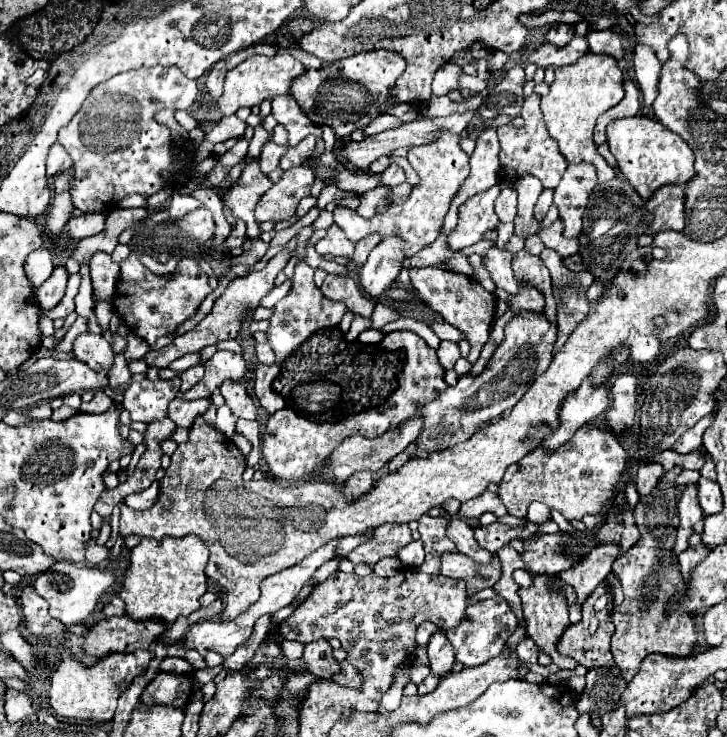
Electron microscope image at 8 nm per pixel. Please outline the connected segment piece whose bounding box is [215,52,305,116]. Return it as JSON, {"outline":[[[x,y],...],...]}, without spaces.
{"outline":[[[279,52],[273,58],[255,54],[255,56],[247,58],[245,62],[241,62],[239,66],[235,66],[233,70],[227,72],[225,90],[223,90],[221,98],[217,98],[215,106],[221,110],[223,116],[231,116],[241,106],[251,108],[251,106],[259,106],[263,100],[273,100],[277,96],[291,96],[291,84],[303,72],[305,72],[305,66],[301,62],[297,62],[287,52]]]}

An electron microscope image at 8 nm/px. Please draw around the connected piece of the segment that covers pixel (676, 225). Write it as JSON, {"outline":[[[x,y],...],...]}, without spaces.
{"outline":[[[685,184],[661,186],[645,206],[655,216],[645,234],[655,234],[659,230],[681,232],[685,226]]]}

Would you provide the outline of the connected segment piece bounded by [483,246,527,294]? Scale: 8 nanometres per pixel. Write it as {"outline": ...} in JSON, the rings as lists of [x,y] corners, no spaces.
{"outline":[[[493,246],[483,256],[483,260],[485,260],[485,266],[487,266],[491,279],[497,287],[505,288],[511,294],[517,294],[523,286],[527,286],[523,280],[515,278],[515,274],[513,274],[513,256],[511,256],[511,252],[503,252],[503,250]]]}

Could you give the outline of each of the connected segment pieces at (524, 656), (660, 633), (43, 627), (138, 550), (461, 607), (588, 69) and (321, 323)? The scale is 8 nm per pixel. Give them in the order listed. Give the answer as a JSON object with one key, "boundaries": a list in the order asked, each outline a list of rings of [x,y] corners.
{"boundaries":[[[[529,636],[519,642],[519,646],[517,646],[515,652],[517,652],[517,656],[519,656],[519,660],[521,660],[523,664],[533,664],[533,662],[537,662],[537,644],[535,644]]],[[[681,466],[665,472],[657,488],[635,506],[635,522],[641,530],[641,538],[627,554],[619,556],[613,562],[613,574],[623,586],[625,600],[621,606],[613,608],[613,624],[615,634],[611,638],[611,654],[615,664],[623,670],[623,678],[631,682],[631,678],[639,672],[639,664],[653,652],[671,654],[671,656],[689,656],[697,642],[697,632],[691,614],[683,610],[675,610],[671,618],[663,618],[667,614],[667,602],[683,590],[683,576],[679,566],[667,566],[671,562],[671,544],[675,544],[675,526],[673,516],[677,512],[677,484],[675,478],[681,474]]],[[[25,586],[21,594],[21,606],[27,628],[33,632],[33,636],[51,636],[57,632],[68,631],[71,634],[82,636],[88,633],[86,625],[65,626],[57,620],[53,620],[47,612],[47,602],[35,592],[33,586]]],[[[165,536],[163,540],[141,538],[141,542],[131,550],[131,566],[127,568],[125,582],[119,592],[127,614],[133,620],[159,618],[165,624],[173,624],[179,616],[189,616],[199,610],[199,598],[207,592],[207,562],[209,550],[197,536]]],[[[423,514],[419,522],[419,534],[425,546],[425,562],[417,568],[405,568],[393,578],[381,578],[377,574],[371,576],[357,576],[355,572],[345,574],[345,572],[335,572],[329,576],[325,582],[321,582],[313,594],[287,618],[281,628],[287,640],[297,640],[302,644],[317,641],[320,638],[329,640],[337,638],[347,652],[347,660],[357,666],[357,670],[363,674],[363,690],[367,692],[369,698],[381,700],[381,696],[389,690],[393,674],[399,664],[407,662],[415,644],[415,630],[423,620],[429,620],[437,626],[451,628],[459,626],[459,622],[465,618],[465,608],[469,606],[469,594],[467,594],[467,584],[463,580],[451,580],[439,574],[439,558],[443,552],[458,552],[455,544],[447,538],[447,524],[449,518],[431,518]]],[[[585,54],[579,62],[555,68],[555,80],[551,84],[551,92],[543,96],[541,110],[545,116],[547,130],[551,138],[559,144],[559,152],[567,158],[567,162],[577,164],[587,160],[595,164],[599,182],[607,182],[615,176],[613,166],[605,162],[597,152],[597,144],[593,142],[593,126],[605,110],[613,108],[623,98],[623,74],[615,58],[605,54]]],[[[298,233],[298,241],[295,249],[297,256],[297,265],[295,267],[295,276],[291,278],[291,282],[293,282],[293,286],[291,286],[291,290],[289,290],[289,294],[283,298],[283,300],[279,300],[277,304],[275,304],[275,312],[273,312],[273,316],[269,318],[269,330],[267,330],[267,338],[269,338],[269,344],[271,344],[271,348],[275,350],[275,356],[277,356],[277,360],[279,362],[283,362],[297,346],[301,346],[313,332],[317,332],[319,328],[327,328],[327,326],[335,326],[335,324],[339,324],[339,320],[341,320],[341,316],[345,314],[345,302],[343,300],[331,300],[331,298],[327,298],[323,292],[321,292],[321,288],[317,288],[315,286],[315,282],[313,282],[313,268],[309,266],[304,261],[305,248],[307,244],[303,244],[303,242],[299,242],[299,233]]]]}

